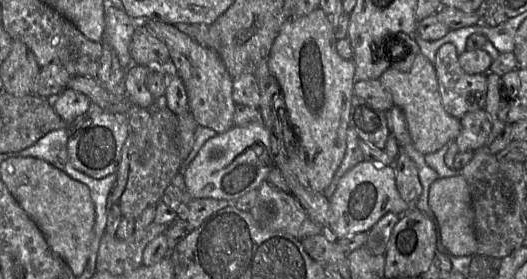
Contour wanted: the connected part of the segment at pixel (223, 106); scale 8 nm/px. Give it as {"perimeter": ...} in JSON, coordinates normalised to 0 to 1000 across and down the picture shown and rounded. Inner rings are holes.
{"perimeter":[[[302,72],[266,75],[319,168],[330,254],[347,290],[357,344],[357,391],[378,452],[404,462],[410,480],[444,452],[448,369],[440,348],[442,283],[414,190],[345,115],[338,93]]]}

